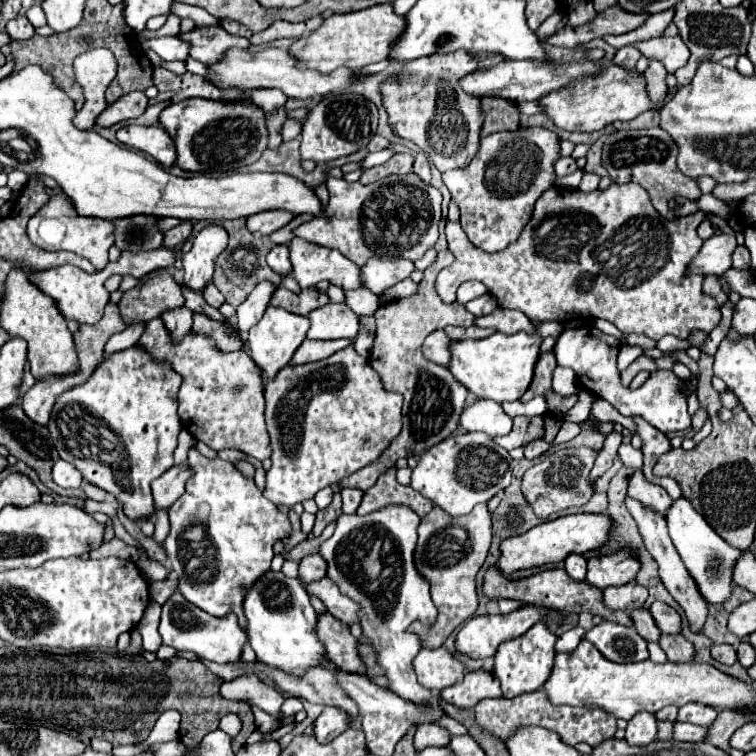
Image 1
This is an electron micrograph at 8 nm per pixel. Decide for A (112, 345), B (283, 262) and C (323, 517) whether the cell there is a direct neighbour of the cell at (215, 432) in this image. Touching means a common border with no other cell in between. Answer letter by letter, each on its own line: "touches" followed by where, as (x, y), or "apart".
A: touches (141, 332)
B: apart
C: apart

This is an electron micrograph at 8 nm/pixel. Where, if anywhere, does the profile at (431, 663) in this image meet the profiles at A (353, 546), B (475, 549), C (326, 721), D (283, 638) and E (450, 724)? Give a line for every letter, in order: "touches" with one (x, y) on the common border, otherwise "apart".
A: touches (416, 673)
B: touches (432, 648)
C: apart
D: apart
E: apart

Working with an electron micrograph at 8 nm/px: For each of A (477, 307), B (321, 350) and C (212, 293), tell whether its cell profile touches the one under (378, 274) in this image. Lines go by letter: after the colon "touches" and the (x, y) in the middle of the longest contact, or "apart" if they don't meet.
A: apart
B: apart
C: apart

